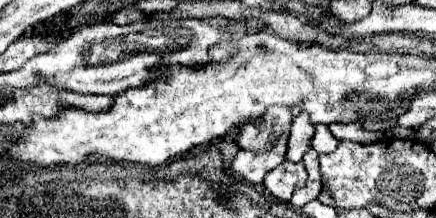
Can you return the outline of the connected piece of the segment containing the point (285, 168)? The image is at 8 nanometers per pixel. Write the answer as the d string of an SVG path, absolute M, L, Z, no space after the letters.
M282 162L276 166L276 170L270 170L264 180L264 188L278 200L290 202L292 192L300 188L306 182L306 170L304 164L292 164L292 162Z

